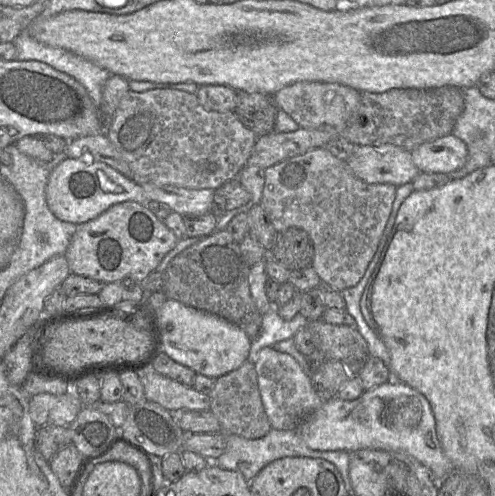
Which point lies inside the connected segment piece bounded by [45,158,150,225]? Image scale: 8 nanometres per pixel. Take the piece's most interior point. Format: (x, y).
(73, 194)

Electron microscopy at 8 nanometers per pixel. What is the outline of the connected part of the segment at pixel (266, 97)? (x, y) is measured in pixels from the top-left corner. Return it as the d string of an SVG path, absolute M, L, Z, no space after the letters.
M237 92L235 115L257 137L275 129L278 108L272 95L260 92Z

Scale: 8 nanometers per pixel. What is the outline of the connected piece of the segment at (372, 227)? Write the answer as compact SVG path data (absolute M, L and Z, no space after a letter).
M321 147L314 148L298 156L285 159L275 165L266 168L265 184L260 205L277 232L284 231L290 227L297 227L305 230L309 234L314 246L314 258L311 267L316 271L322 282L329 284L338 291L342 291L346 288L355 286L363 277L371 259L377 250L381 236L388 221L392 209L392 204L395 199L396 189L397 187L393 184L367 183L357 178L352 173L345 160L341 160L335 157L328 150Z

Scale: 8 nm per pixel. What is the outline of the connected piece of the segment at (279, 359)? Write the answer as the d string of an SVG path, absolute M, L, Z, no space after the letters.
M264 347L259 351L254 364L262 402L272 428L295 429L303 418L324 403L313 388L310 375L302 370L290 354L277 351L273 347Z

